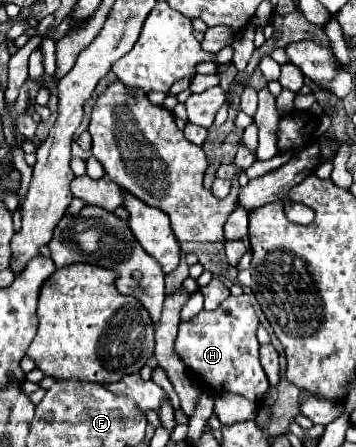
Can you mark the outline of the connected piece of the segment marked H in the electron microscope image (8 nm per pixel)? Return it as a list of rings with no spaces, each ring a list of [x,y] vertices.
[[[229,296],[219,304],[219,308],[211,312],[201,310],[191,322],[179,324],[175,350],[185,362],[189,374],[205,392],[219,396],[229,390],[251,402],[261,402],[263,394],[269,390],[269,380],[259,364],[259,342],[255,336],[257,326],[259,320],[249,296]]]

